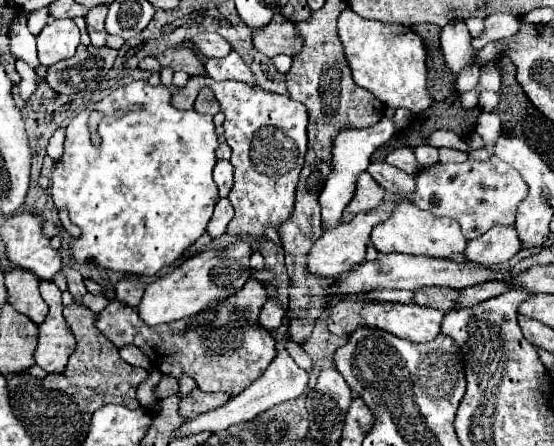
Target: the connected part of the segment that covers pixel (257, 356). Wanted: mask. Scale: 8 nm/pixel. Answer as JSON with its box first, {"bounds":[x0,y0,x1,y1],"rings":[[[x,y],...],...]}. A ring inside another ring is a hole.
{"bounds":[97,278,275,396],"rings":[[[255,278],[247,280],[243,290],[217,304],[217,316],[211,326],[199,326],[199,330],[189,330],[185,334],[179,334],[179,330],[187,326],[189,318],[177,320],[173,324],[147,326],[139,320],[135,308],[123,306],[113,298],[111,288],[105,290],[105,296],[109,298],[109,304],[101,310],[97,326],[115,346],[137,346],[163,374],[179,376],[185,372],[203,392],[225,392],[229,396],[237,396],[251,382],[255,382],[275,358],[275,340],[257,324],[259,310],[267,300],[267,290]]]}

